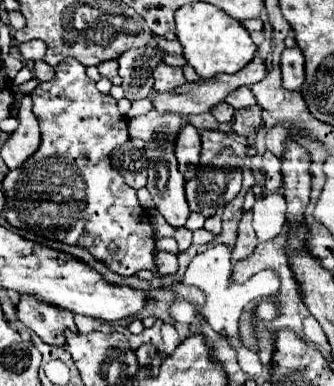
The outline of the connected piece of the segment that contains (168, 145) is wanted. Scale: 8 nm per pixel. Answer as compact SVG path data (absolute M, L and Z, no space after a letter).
M151 110L143 116L129 120L131 138L141 138L145 142L145 154L147 154L147 162L149 162L147 190L151 192L157 210L175 228L183 226L189 216L189 206L185 200L185 180L177 168L177 158L175 158L175 142L177 142L177 134L179 134L181 126L183 126L181 114L173 114L173 112L159 114L157 110Z

